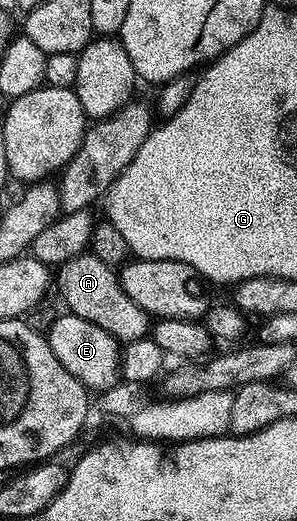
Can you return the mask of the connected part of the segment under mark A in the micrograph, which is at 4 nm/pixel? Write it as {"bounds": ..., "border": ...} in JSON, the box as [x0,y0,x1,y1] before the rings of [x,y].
{"bounds":[55,253,151,342],"border":[[[92,253],[72,257],[59,266],[55,272],[56,286],[68,313],[103,328],[118,342],[134,342],[148,335],[151,326],[148,314],[123,292],[118,273]]]}

